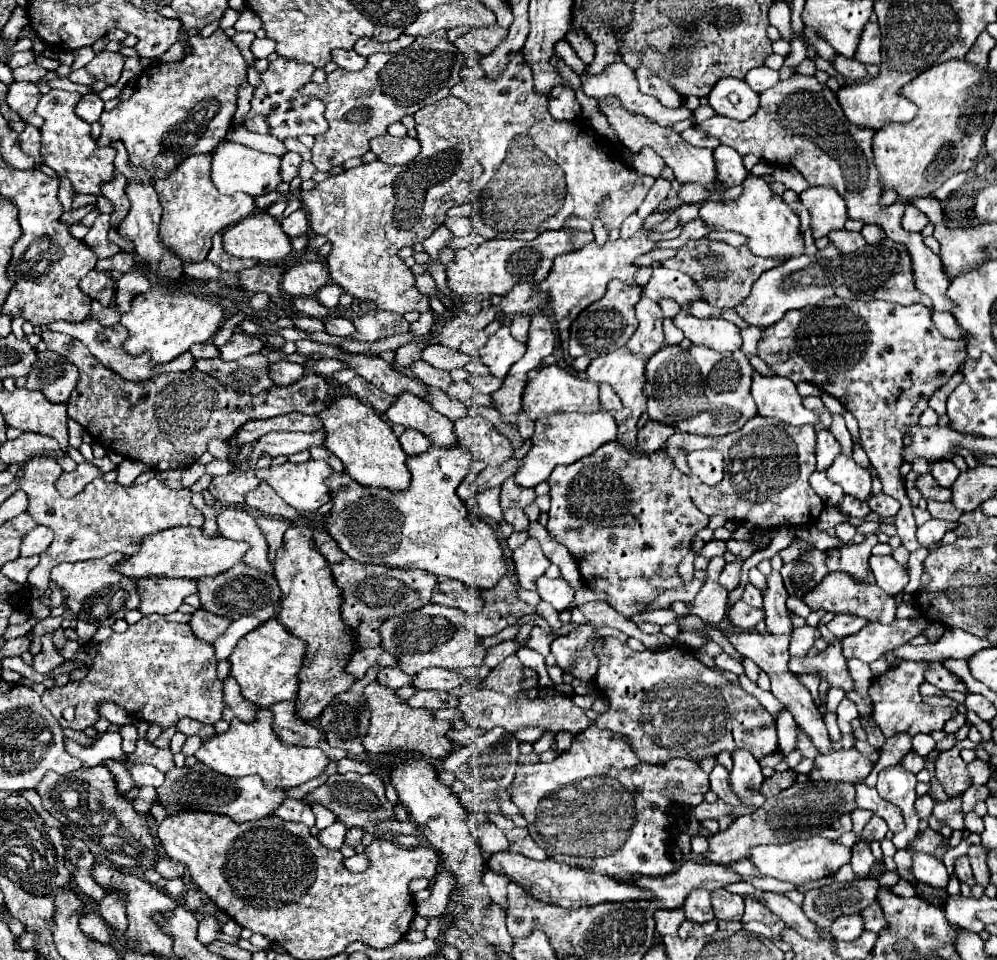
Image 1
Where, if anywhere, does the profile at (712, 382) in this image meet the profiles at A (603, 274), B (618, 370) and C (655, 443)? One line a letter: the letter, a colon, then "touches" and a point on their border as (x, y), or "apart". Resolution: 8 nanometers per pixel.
A: apart
B: touches (644, 385)
C: touches (663, 422)

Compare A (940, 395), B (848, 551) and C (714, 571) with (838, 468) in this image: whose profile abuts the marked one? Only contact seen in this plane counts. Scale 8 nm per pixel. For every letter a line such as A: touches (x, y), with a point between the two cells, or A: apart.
A: apart
B: apart
C: apart

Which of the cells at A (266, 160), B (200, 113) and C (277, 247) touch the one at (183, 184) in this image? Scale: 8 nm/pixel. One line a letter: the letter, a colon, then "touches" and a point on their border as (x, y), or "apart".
A: touches (220, 191)
B: touches (180, 161)
C: touches (241, 219)

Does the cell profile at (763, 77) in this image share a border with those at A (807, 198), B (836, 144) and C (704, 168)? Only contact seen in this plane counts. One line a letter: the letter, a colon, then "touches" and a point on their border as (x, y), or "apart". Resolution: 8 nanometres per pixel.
A: apart
B: touches (770, 87)
C: apart

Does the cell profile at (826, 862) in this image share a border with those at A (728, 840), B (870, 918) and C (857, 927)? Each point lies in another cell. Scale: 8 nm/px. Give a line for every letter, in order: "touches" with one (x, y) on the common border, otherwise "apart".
A: touches (779, 843)
B: apart
C: apart

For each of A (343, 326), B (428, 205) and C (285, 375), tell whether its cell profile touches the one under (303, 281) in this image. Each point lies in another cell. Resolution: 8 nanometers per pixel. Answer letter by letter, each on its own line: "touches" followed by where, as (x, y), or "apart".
A: apart
B: touches (329, 272)
C: apart

